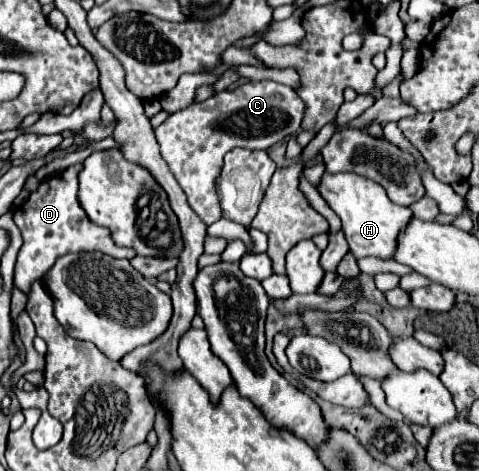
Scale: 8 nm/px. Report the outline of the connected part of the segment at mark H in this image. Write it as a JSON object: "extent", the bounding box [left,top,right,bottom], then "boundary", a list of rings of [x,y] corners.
{"extent":[318,172,412,260],"boundary":[[[326,172],[318,186],[318,192],[330,204],[330,208],[340,216],[344,236],[346,236],[350,252],[356,256],[356,260],[366,258],[366,256],[394,260],[400,232],[412,220],[410,208],[390,202],[384,188],[380,188],[380,184],[376,184],[368,178],[362,178],[358,174],[350,174],[350,172],[344,172],[344,174]]]}

